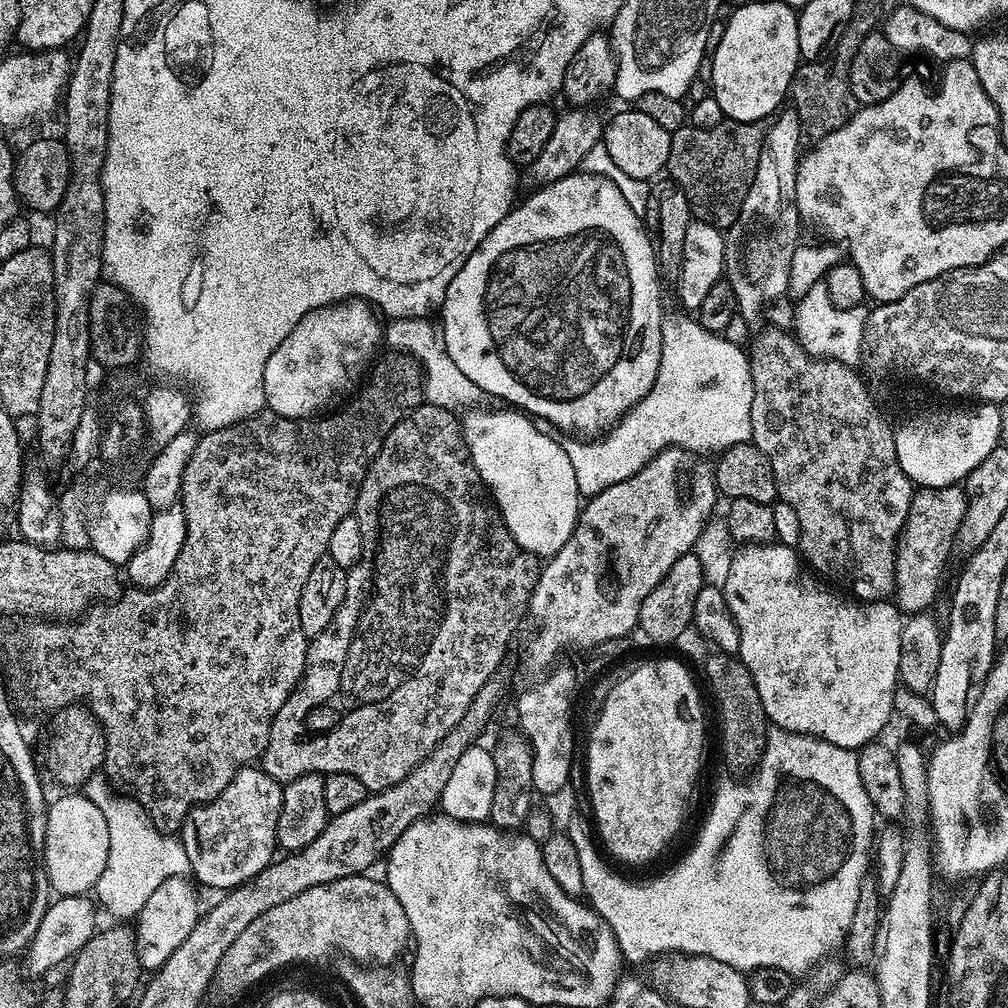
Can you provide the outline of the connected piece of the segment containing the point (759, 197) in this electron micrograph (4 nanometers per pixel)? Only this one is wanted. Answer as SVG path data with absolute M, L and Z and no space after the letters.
M781 111L767 125L762 142L762 154L758 158L758 174L754 174L750 194L746 194L746 202L742 202L742 210L736 221L724 232L724 278L734 290L738 314L746 320L749 331L756 334L765 329L765 312L768 306L787 293L790 262L794 262L794 250L802 243L800 237L802 213L796 204L796 172L800 169L802 159L802 151L800 152L802 133L796 111L787 111Z

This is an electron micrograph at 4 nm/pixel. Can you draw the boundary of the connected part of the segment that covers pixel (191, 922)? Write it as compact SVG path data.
M179 876L178 878L166 878L150 898L146 898L146 906L134 920L134 935L136 937L136 954L140 959L140 967L144 970L155 970L161 968L186 942L186 934L194 930L197 920L202 915L202 907L196 901L196 892L192 889L193 881L191 879Z

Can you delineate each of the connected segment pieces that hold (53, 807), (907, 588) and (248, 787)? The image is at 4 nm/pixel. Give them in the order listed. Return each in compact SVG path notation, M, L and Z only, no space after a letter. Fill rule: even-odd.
M64 792L52 800L47 812L44 861L49 887L60 896L87 895L100 878L110 850L110 832L102 811L80 792Z
M955 484L945 488L920 488L913 495L896 554L896 600L905 613L915 614L933 607L931 604L940 592L940 583L952 556L952 543L956 535L961 535L966 513L968 494Z
M249 766L241 768L236 777L209 804L193 807L182 829L182 843L186 850L186 858L192 867L191 875L197 881L201 880L208 888L231 890L240 884L245 884L250 878L259 874L266 865L272 863L277 851L276 827L278 814L282 810L284 790L280 781L270 778L263 767Z

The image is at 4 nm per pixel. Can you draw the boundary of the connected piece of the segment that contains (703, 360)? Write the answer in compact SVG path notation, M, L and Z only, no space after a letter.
M684 310L675 311L665 311L660 318L662 354L654 386L650 386L648 393L603 434L595 438L577 438L572 434L565 437L566 458L570 458L570 466L574 466L581 497L591 498L614 486L614 482L626 482L626 478L638 474L638 470L663 448L683 448L689 454L719 454L725 448L751 441L752 365L749 353L731 344L723 335L706 330L695 315Z

